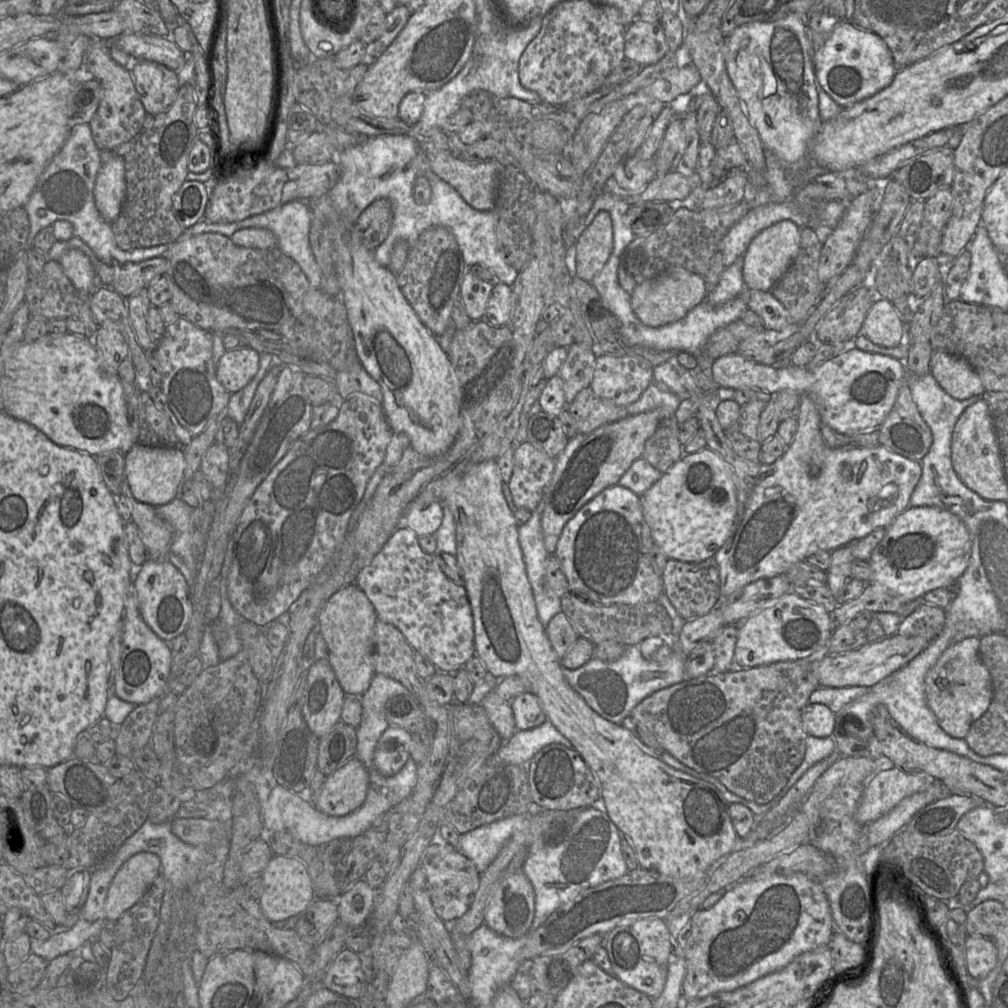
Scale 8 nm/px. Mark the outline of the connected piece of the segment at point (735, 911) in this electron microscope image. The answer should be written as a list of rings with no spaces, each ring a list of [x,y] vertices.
[[[802,873],[789,876],[750,874],[709,909],[699,909],[690,922],[685,947],[686,974],[682,996],[687,1001],[732,991],[787,966],[795,957],[821,946],[828,946],[834,923],[827,897],[819,880]]]

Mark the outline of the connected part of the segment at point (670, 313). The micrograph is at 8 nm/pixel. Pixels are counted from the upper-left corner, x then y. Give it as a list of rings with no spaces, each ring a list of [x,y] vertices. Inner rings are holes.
[[[671,267],[659,276],[637,285],[631,293],[631,307],[646,326],[661,327],[685,317],[708,295],[704,279],[682,267]]]

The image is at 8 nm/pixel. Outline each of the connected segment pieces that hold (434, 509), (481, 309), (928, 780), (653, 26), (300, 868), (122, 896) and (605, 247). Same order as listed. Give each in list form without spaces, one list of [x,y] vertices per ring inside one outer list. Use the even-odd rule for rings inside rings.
[[[414,499],[405,511],[401,525],[418,536],[434,535],[442,523],[443,507],[441,501],[419,503]]]
[[[470,269],[465,273],[460,297],[462,298],[466,313],[472,321],[484,320],[493,287],[493,282],[480,279]]]
[[[898,767],[873,774],[866,782],[855,818],[862,826],[882,817],[903,798],[926,789],[936,779],[931,775]]]
[[[636,18],[627,27],[624,36],[626,60],[633,60],[645,67],[660,61],[669,51],[660,22]]]
[[[274,855],[261,874],[263,893],[258,899],[264,916],[271,922],[302,914],[316,899],[312,880],[305,864],[292,857]]]
[[[139,852],[129,858],[110,885],[105,904],[107,919],[117,921],[125,911],[141,899],[159,873],[161,873],[161,860],[158,855],[152,852]]]
[[[602,211],[579,235],[575,244],[575,275],[590,282],[607,263],[613,250],[613,228],[608,212]]]

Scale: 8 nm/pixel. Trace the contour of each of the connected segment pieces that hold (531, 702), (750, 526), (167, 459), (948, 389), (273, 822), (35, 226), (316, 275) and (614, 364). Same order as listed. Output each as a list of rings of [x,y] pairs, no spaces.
[[[530,690],[514,697],[510,704],[518,730],[535,728],[548,719],[539,699]]]
[[[676,357],[670,358],[668,361],[673,364],[678,373],[680,382],[686,388],[689,396],[697,397],[699,399],[699,407],[696,416],[698,418],[700,428],[704,431],[706,447],[722,457],[734,471],[735,485],[737,489],[737,513],[733,525],[733,533],[713,556],[719,566],[720,598],[727,597],[756,580],[785,574],[793,565],[805,561],[808,556],[819,551],[831,552],[841,546],[849,545],[852,542],[867,536],[877,528],[887,528],[899,514],[910,507],[911,495],[922,475],[922,466],[920,462],[907,459],[881,445],[851,449],[836,449],[828,447],[820,434],[821,418],[818,407],[814,400],[807,394],[801,395],[800,413],[796,418],[798,427],[795,437],[779,459],[772,464],[761,464],[753,463],[741,458],[732,449],[731,444],[725,435],[725,430],[721,427],[716,417],[716,408],[721,402],[718,396],[718,391],[705,391],[697,386],[695,380],[690,375],[690,371],[687,371],[687,369],[677,361]]]
[[[135,444],[125,454],[125,474],[133,496],[152,506],[165,505],[178,496],[186,461],[182,447]]]
[[[945,352],[933,353],[930,372],[940,387],[954,399],[965,400],[985,392],[977,373],[961,357]]]
[[[409,758],[404,767],[392,776],[381,775],[370,769],[369,789],[365,802],[355,811],[344,816],[330,816],[319,811],[312,803],[305,801],[293,791],[277,785],[267,800],[263,810],[265,827],[270,831],[285,831],[302,843],[316,846],[342,837],[356,837],[371,827],[393,806],[407,798],[418,780],[417,764]]]
[[[89,124],[72,127],[64,145],[47,165],[23,206],[30,221],[30,245],[39,231],[51,226],[55,221],[66,220],[73,225],[75,236],[79,237],[102,262],[137,263],[165,254],[169,244],[133,250],[123,250],[117,246],[112,224],[102,217],[94,200],[94,185],[101,165],[102,151],[94,142]]]
[[[293,200],[280,205],[267,212],[250,216],[240,221],[231,223],[211,223],[207,220],[201,220],[185,229],[179,239],[185,239],[190,236],[202,233],[219,233],[231,237],[236,231],[245,228],[266,228],[274,233],[277,238],[277,247],[286,255],[291,257],[301,267],[306,275],[310,285],[313,288],[320,288],[322,279],[322,270],[319,267],[314,253],[310,246],[309,231],[311,227],[311,211],[304,200]]]
[[[598,355],[590,384],[600,398],[617,406],[637,401],[653,382],[654,366],[639,355]]]

